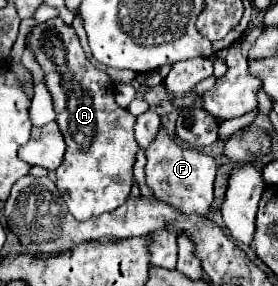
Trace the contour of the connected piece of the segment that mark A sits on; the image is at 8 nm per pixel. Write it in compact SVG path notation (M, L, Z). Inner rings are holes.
M57 17L35 25L25 39L25 47L35 55L45 73L45 85L57 113L55 121L67 143L65 157L55 173L57 189L69 213L77 221L87 221L117 209L133 185L133 163L139 147L133 137L135 117L115 103L111 77L91 65L75 29L63 19Z

